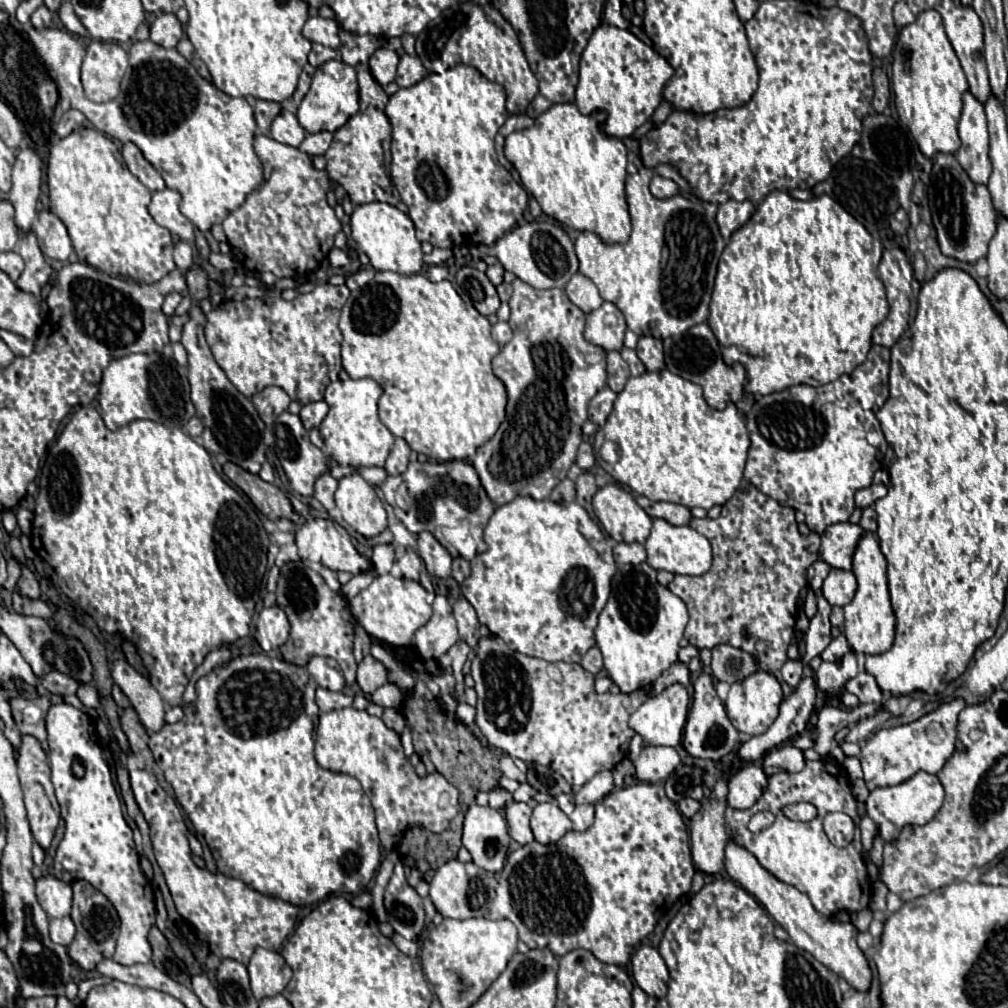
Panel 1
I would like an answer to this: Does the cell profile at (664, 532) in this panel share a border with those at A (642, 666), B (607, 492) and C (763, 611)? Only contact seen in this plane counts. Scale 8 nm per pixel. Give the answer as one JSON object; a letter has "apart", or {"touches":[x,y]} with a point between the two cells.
{"A":{"touches":[651,566]},"B":{"touches":[649,532]},"C":{"touches":[711,551]}}

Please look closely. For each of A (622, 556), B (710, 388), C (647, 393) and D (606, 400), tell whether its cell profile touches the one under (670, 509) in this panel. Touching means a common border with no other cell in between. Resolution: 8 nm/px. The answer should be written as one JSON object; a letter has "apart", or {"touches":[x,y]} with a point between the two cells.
{"A":"apart","B":"apart","C":{"touches":[663,500]},"D":"apart"}

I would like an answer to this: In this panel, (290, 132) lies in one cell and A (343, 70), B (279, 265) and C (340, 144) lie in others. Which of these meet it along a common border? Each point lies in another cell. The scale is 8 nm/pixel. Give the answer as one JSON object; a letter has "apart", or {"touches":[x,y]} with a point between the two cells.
{"A":{"touches":[299,122]},"B":{"touches":[281,142]},"C":"apart"}

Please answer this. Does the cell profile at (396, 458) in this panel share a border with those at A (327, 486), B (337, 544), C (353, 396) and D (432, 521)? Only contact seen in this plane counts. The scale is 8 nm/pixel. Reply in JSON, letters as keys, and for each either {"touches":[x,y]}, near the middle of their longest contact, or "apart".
{"A":"apart","B":"apart","C":{"touches":[389,452]},"D":{"touches":[400,473]}}

